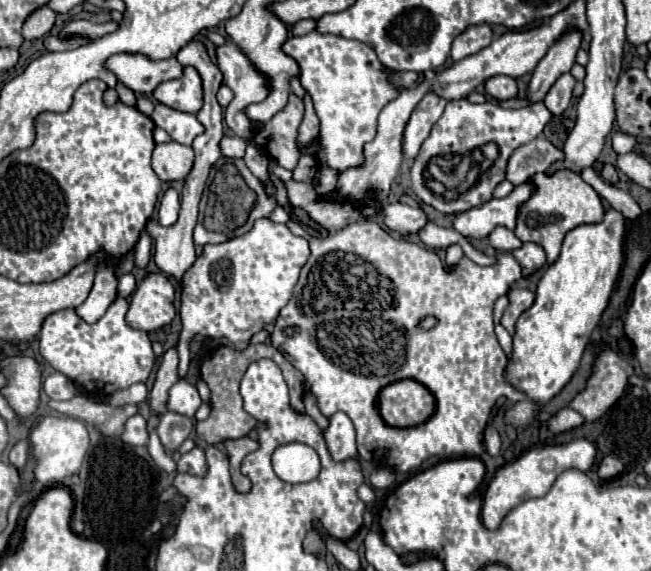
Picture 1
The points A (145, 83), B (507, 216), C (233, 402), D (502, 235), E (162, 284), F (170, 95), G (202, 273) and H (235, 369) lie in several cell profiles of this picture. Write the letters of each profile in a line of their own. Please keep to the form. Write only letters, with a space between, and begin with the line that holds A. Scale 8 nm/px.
A
B
C H
D
E
F
G

